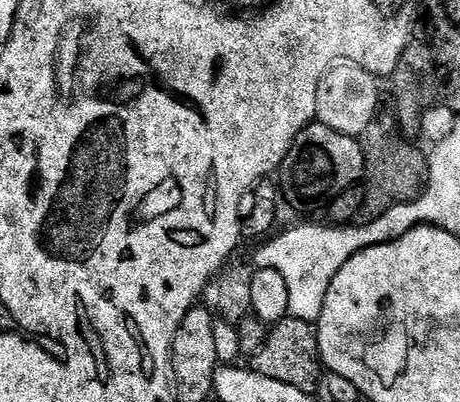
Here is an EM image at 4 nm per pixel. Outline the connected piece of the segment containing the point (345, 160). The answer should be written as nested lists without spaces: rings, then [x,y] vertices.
[[[318,120],[303,129],[293,140],[289,152],[285,156],[282,166],[277,171],[277,182],[281,187],[281,194],[295,206],[315,206],[326,204],[341,192],[345,192],[351,186],[358,186],[364,181],[365,156],[363,155],[363,143],[359,138],[350,138],[341,132],[333,132],[333,128],[322,126]]]

